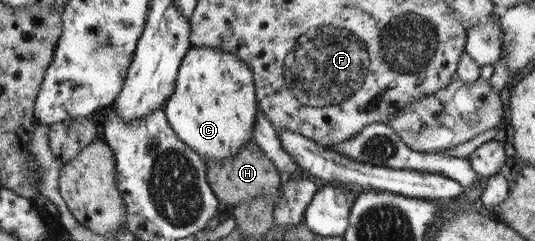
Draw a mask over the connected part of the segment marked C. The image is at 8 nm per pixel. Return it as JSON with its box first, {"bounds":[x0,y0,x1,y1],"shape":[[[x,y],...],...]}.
{"bounds":[162,46,258,162],"shape":[[[190,46],[179,64],[175,88],[162,112],[175,136],[193,152],[197,152],[203,161],[219,162],[223,158],[233,158],[243,144],[252,140],[253,122],[255,122],[255,115],[258,114],[251,72],[234,55],[224,51]]]}

